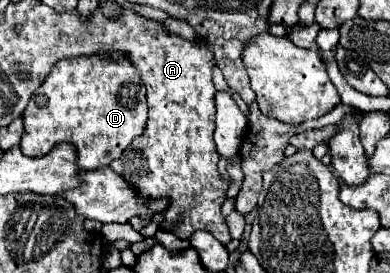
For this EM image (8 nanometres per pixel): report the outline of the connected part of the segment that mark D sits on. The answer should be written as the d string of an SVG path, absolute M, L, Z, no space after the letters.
M129 56L121 58L121 62L101 62L101 58L65 58L59 60L45 82L35 90L31 96L25 112L23 112L23 138L21 138L21 152L31 158L45 156L55 144L69 142L77 148L77 166L83 170L97 170L109 166L117 160L123 150L131 144L133 138L141 136L147 122L147 100L145 100L145 86L141 82L139 70L133 66Z

